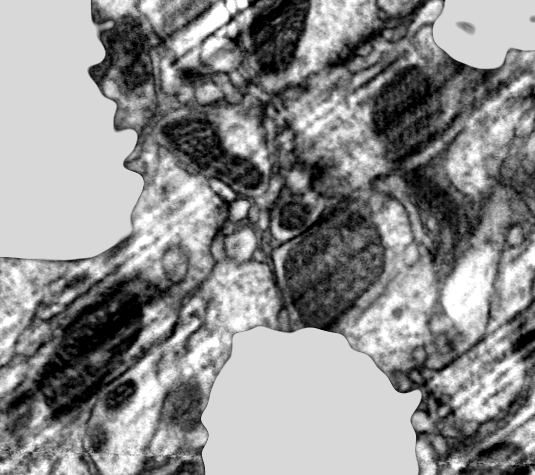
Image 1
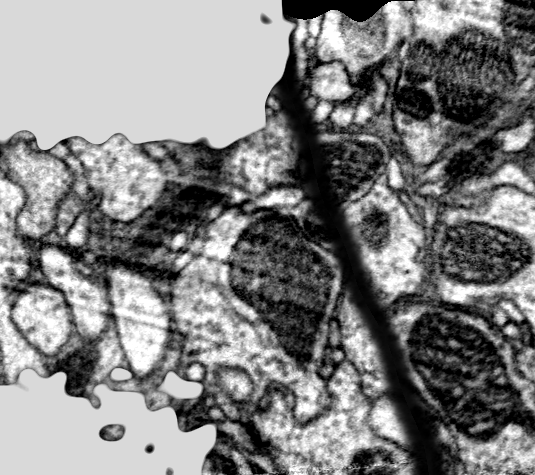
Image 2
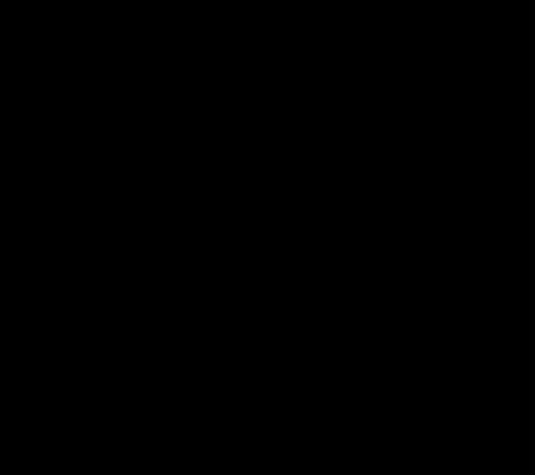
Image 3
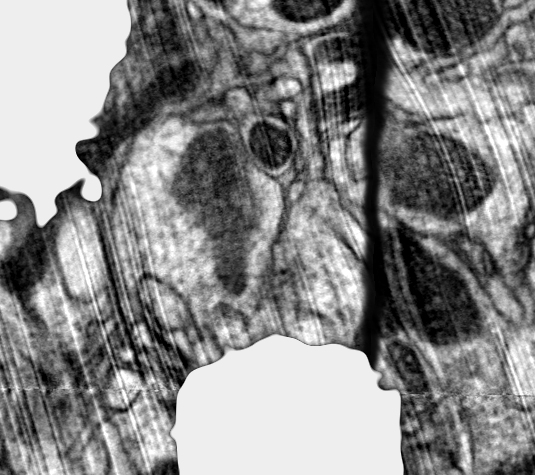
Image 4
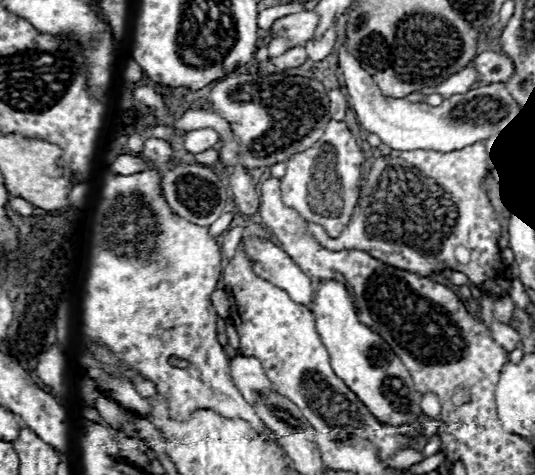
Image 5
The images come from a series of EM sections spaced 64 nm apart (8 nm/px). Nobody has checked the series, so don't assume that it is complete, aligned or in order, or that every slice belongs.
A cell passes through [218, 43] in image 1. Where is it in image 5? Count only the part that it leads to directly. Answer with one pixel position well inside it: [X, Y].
[297, 27]

